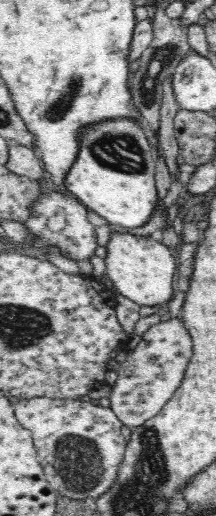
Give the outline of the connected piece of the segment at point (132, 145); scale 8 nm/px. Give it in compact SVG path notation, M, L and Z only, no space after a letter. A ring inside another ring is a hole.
M115 118L81 128L79 154L64 177L66 190L106 218L108 224L125 228L145 225L158 205L155 153L147 135L144 125L131 118Z

